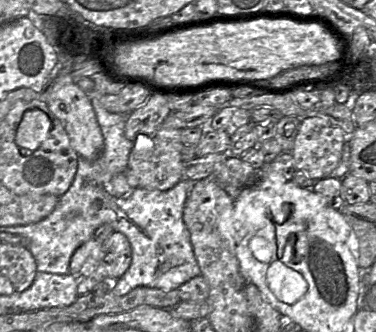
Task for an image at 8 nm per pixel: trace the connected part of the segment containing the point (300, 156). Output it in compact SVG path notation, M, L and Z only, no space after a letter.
M312 115L301 120L300 129L291 151L296 170L305 172L315 181L327 178L339 165L343 146L348 136L340 127L332 124L327 117Z

